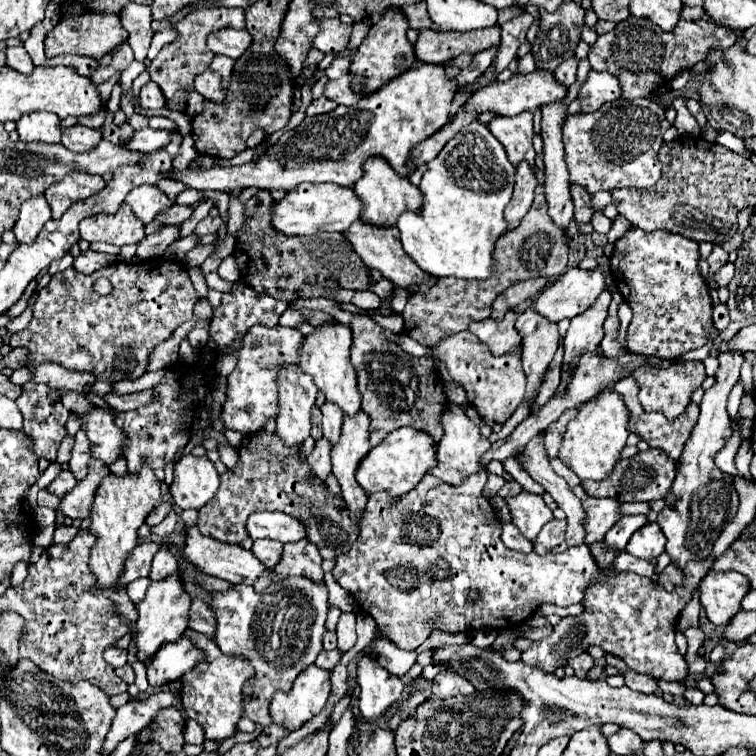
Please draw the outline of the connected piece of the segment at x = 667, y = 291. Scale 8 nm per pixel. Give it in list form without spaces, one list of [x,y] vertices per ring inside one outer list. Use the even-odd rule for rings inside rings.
[[[630,228],[616,244],[610,258],[610,272],[616,282],[618,292],[632,308],[634,316],[628,326],[628,350],[640,352],[646,356],[656,356],[670,360],[688,350],[702,348],[708,344],[708,332],[712,332],[712,300],[708,286],[698,270],[698,242],[692,242],[684,236],[676,236],[664,230],[644,232],[640,228]]]

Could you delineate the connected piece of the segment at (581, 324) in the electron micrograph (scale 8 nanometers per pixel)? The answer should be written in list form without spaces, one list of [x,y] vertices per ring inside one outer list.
[[[602,292],[598,296],[598,300],[580,316],[574,316],[570,320],[570,328],[568,334],[564,338],[564,366],[562,366],[562,382],[558,392],[564,392],[564,384],[568,384],[568,376],[572,376],[568,372],[568,366],[572,368],[572,364],[576,364],[576,356],[580,356],[580,352],[586,352],[588,348],[598,348],[602,338],[604,338],[604,318],[608,312],[608,304],[610,304],[610,292]]]

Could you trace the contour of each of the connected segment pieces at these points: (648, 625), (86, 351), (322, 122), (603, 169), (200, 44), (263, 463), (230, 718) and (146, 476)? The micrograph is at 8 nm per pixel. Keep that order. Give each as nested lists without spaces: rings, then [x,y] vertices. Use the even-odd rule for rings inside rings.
[[[714,556],[702,562],[688,562],[682,570],[685,576],[684,584],[676,586],[672,592],[666,592],[658,582],[636,576],[632,572],[618,572],[616,576],[602,574],[586,588],[582,600],[584,612],[578,616],[578,620],[560,620],[554,626],[552,634],[538,642],[532,642],[530,648],[522,652],[520,660],[528,666],[536,666],[544,672],[554,674],[558,668],[566,666],[570,658],[586,652],[590,646],[600,646],[606,652],[622,658],[630,670],[650,674],[656,680],[684,682],[688,678],[688,664],[678,654],[674,644],[676,618],[692,598],[692,592],[702,576],[710,572],[712,564]]]
[[[156,258],[138,262],[134,266],[126,262],[116,262],[90,276],[84,274],[76,276],[74,268],[66,268],[64,272],[54,274],[50,284],[40,290],[34,302],[34,316],[30,324],[22,332],[10,336],[10,346],[24,346],[30,350],[28,366],[38,366],[40,362],[56,362],[68,370],[90,372],[98,380],[108,382],[120,382],[124,378],[134,380],[146,372],[152,348],[168,340],[182,322],[192,318],[192,310],[198,300],[200,296],[190,282],[188,270],[176,260]],[[102,276],[108,278],[112,284],[112,292],[108,296],[100,296],[92,288],[94,282]]]
[[[422,64],[416,68],[410,68],[408,72],[400,74],[398,78],[390,80],[386,86],[382,86],[378,92],[364,96],[356,106],[346,108],[338,106],[336,110],[324,114],[324,116],[314,116],[314,118],[304,118],[304,122],[288,130],[280,136],[276,144],[270,146],[270,150],[258,160],[258,162],[246,162],[242,166],[210,166],[210,168],[186,168],[186,170],[168,170],[162,176],[172,178],[182,182],[186,188],[196,188],[196,190],[228,190],[232,192],[234,188],[250,188],[258,186],[264,190],[292,190],[302,182],[310,184],[322,184],[322,182],[332,182],[338,186],[354,186],[354,182],[362,176],[362,164],[370,156],[382,156],[390,162],[390,166],[400,174],[400,176],[410,176],[412,166],[406,164],[408,152],[424,138],[432,136],[438,132],[446,120],[448,120],[448,110],[452,104],[452,98],[458,92],[458,82],[456,78],[446,78],[446,68],[440,64]]]
[[[652,98],[614,100],[592,114],[570,114],[562,126],[566,164],[570,182],[580,184],[590,194],[616,188],[650,188],[660,178],[658,150],[662,134],[670,128],[666,110]]]
[[[200,8],[200,10],[188,12],[180,22],[176,22],[174,30],[178,32],[178,38],[174,42],[166,44],[158,52],[158,56],[152,60],[152,64],[148,66],[152,82],[156,82],[160,86],[160,90],[164,92],[168,110],[178,110],[178,112],[186,110],[188,92],[194,90],[194,78],[198,74],[202,74],[214,58],[214,54],[208,50],[206,38],[212,32],[218,32],[222,28],[242,30],[244,28],[244,10],[242,8]]]
[[[260,428],[244,436],[238,456],[236,466],[220,476],[216,496],[198,510],[196,526],[202,534],[230,544],[240,544],[246,538],[244,524],[248,514],[260,510],[278,510],[304,522],[306,538],[318,546],[322,558],[334,560],[340,556],[340,552],[348,552],[356,540],[358,526],[350,518],[344,500],[332,494],[324,480],[314,476],[306,458],[300,456],[300,446],[286,446],[276,432],[266,432]]]
[[[184,630],[186,638],[192,640],[196,648],[204,652],[204,660],[198,662],[192,672],[186,672],[182,676],[182,710],[186,718],[196,720],[204,730],[208,740],[226,740],[234,736],[236,722],[242,718],[242,686],[252,676],[252,666],[244,656],[228,656],[220,648],[216,648],[216,642],[200,636],[200,632]]]
[[[146,464],[140,468],[140,472],[132,474],[126,472],[124,476],[108,474],[100,488],[94,494],[92,510],[90,510],[90,532],[96,536],[96,542],[92,546],[90,556],[90,570],[98,578],[100,588],[110,588],[124,570],[124,560],[128,552],[136,546],[138,540],[138,528],[144,524],[144,518],[154,510],[154,506],[160,502],[160,482],[156,480],[152,468]]]

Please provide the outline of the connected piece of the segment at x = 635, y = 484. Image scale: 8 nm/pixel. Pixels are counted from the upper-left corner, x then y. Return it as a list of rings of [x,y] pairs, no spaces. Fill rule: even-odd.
[[[650,448],[646,452],[638,452],[628,460],[620,460],[614,466],[612,474],[608,474],[608,478],[600,482],[584,480],[582,488],[588,496],[594,498],[614,498],[614,500],[620,498],[620,502],[650,502],[650,500],[660,500],[670,492],[674,474],[676,474],[676,464],[668,464],[668,460],[660,456],[660,452]]]

